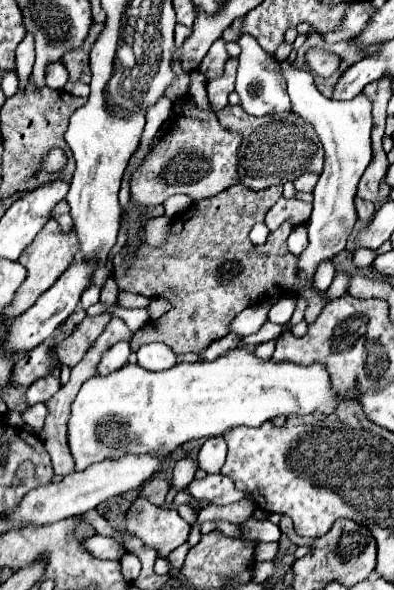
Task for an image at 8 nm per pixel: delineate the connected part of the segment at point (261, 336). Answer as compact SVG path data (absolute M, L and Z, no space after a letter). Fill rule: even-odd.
M267 321L263 327L261 327L261 331L257 331L255 335L247 335L247 337L243 337L241 341L243 341L243 345L259 345L259 343L267 343L267 341L277 341L281 335L283 335L283 327L281 325L277 325L277 323L271 323L271 321Z

